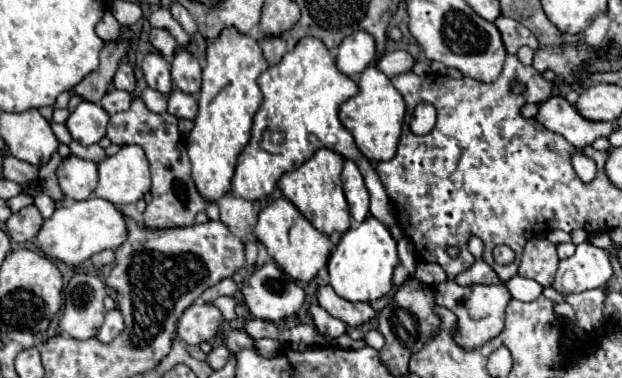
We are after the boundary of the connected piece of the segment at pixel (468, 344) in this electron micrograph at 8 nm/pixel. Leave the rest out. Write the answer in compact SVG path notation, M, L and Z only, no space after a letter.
M446 280L436 286L436 304L452 310L458 316L456 342L464 348L478 348L490 338L498 336L504 328L504 310L510 302L510 292L504 284L472 284L460 286L454 280Z

